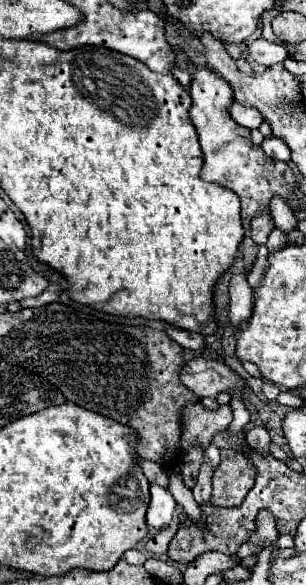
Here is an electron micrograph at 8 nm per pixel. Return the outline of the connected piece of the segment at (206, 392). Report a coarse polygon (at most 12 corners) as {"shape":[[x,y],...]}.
{"shape":[[202,355],[180,381],[198,399],[242,391],[244,379]]}

